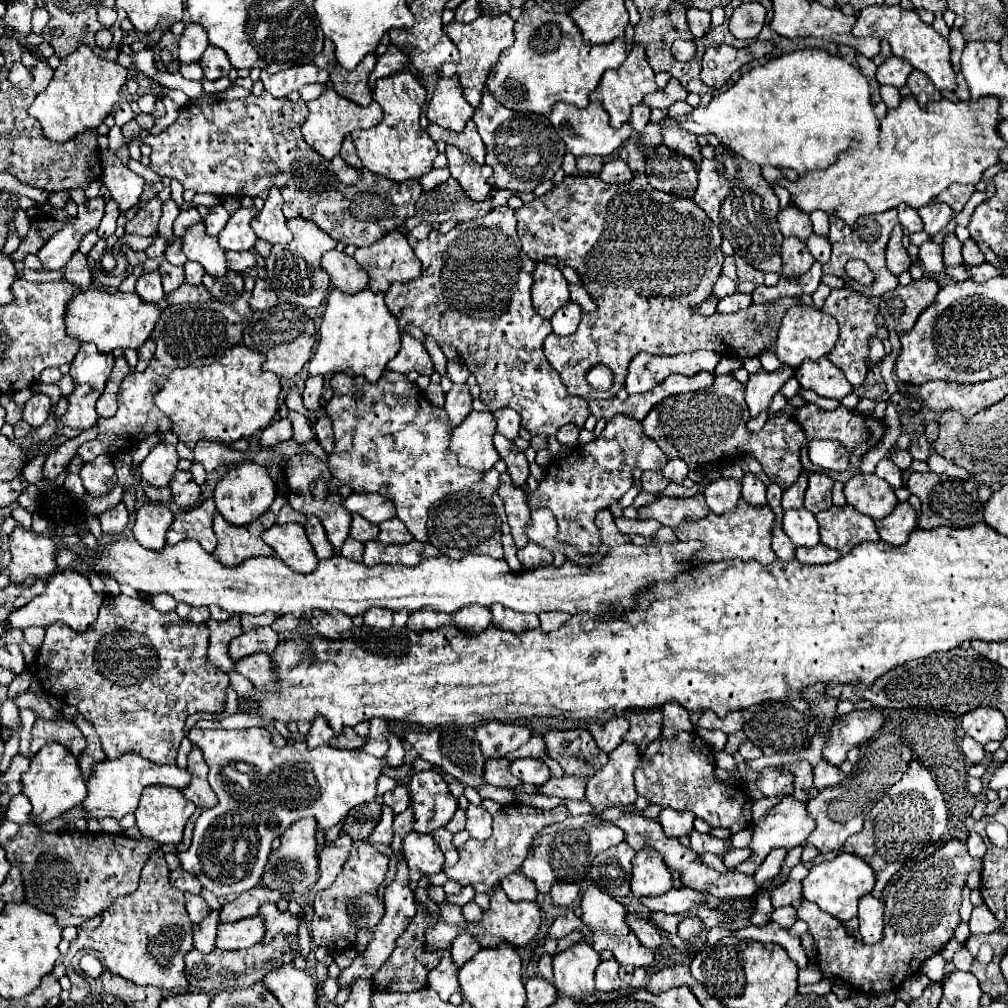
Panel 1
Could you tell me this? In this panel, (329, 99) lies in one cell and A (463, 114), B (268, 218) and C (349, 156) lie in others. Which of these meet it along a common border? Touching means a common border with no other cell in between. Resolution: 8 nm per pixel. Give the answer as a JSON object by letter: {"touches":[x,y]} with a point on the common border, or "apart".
{"A":"apart","B":"apart","C":{"touches":[342,142]}}

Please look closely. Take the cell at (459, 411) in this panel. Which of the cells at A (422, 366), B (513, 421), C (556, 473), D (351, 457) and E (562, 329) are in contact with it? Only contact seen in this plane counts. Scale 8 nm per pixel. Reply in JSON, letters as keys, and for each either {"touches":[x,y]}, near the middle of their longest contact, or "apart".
{"A":"apart","B":"apart","C":"apart","D":{"touches":[448,417]},"E":"apart"}

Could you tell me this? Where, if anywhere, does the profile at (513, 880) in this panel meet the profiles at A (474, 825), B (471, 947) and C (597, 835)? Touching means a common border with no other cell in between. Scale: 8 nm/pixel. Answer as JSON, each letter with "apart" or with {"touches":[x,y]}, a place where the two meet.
{"A":"apart","B":"apart","C":{"touches":[530,880]}}

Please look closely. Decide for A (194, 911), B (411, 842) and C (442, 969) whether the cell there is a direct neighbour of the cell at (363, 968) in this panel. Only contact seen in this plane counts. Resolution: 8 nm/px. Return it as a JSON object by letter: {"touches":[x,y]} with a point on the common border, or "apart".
{"A":"apart","B":{"touches":[406,862]},"C":"apart"}

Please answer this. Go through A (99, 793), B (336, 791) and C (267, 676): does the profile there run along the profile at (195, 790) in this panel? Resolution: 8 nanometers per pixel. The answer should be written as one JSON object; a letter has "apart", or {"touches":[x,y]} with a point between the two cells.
{"A":{"touches":[190,778]},"B":{"touches":[207,778]},"C":"apart"}

